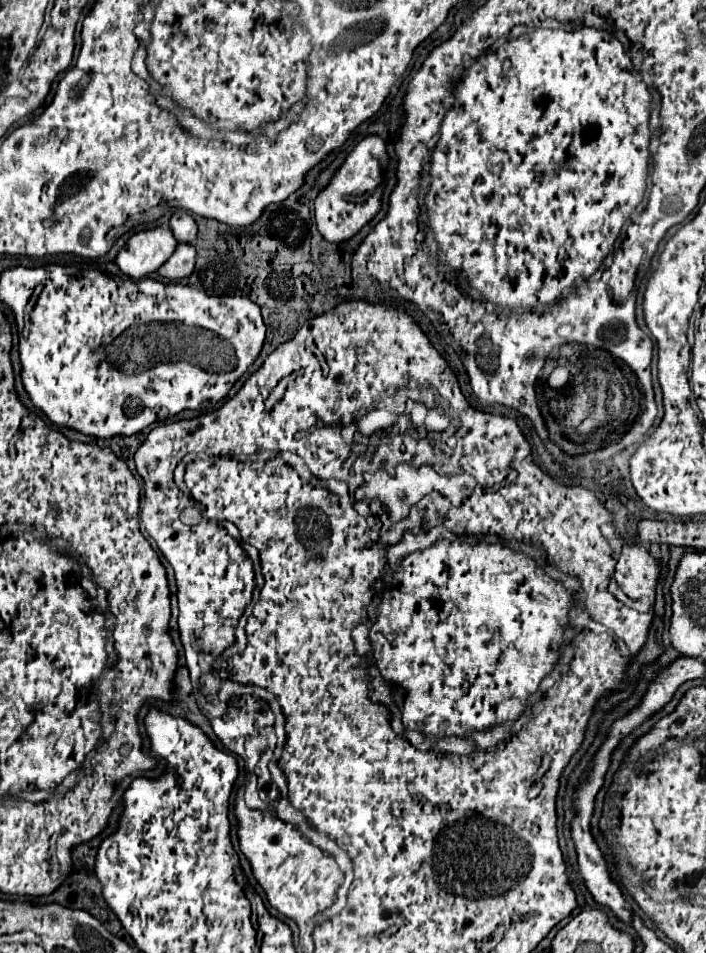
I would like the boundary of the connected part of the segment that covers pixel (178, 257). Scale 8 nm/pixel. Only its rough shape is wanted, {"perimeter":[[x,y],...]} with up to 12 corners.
{"perimeter":[[180,243],[158,273],[166,279],[190,277],[196,249]]}

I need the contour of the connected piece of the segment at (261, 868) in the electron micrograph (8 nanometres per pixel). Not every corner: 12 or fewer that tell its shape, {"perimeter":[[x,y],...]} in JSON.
{"perimeter":[[234,812],[268,903],[304,929],[344,873],[294,827]]}

